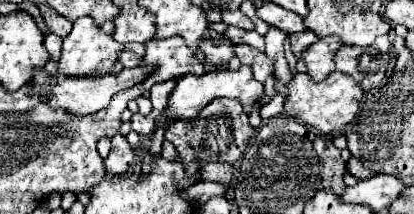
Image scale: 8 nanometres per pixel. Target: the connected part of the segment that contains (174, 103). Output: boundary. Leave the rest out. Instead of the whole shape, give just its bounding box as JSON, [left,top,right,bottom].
[166,65,264,119]

